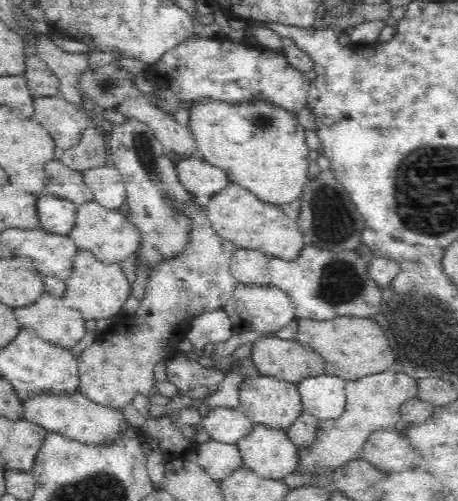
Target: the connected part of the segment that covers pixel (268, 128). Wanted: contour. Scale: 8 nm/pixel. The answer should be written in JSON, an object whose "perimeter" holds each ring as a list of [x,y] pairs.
{"perimeter":[[[204,99],[189,109],[187,127],[196,140],[197,151],[202,153],[201,159],[223,169],[231,183],[245,187],[262,201],[279,206],[300,199],[303,195],[304,187],[309,181],[306,175],[310,149],[305,140],[305,129],[294,112],[264,100],[229,104]]]}

